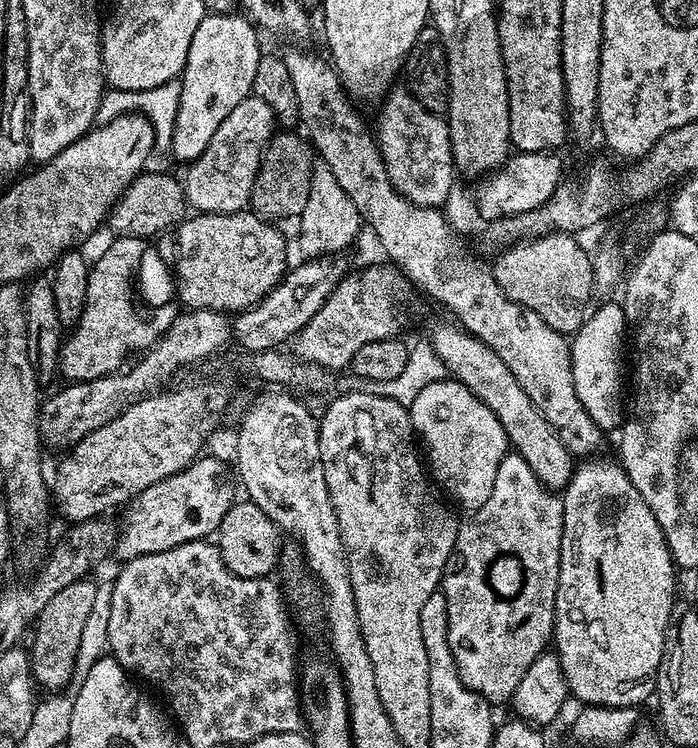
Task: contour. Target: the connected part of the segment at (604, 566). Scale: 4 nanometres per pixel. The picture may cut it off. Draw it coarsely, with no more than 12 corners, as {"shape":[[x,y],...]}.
{"shape":[[615,459],[562,490],[551,643],[581,705],[653,695],[678,569]]}

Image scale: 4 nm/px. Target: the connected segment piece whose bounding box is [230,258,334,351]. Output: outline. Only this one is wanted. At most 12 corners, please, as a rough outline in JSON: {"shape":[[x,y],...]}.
{"shape":[[328,263],[289,267],[266,299],[231,317],[231,339],[279,349],[332,293]]}

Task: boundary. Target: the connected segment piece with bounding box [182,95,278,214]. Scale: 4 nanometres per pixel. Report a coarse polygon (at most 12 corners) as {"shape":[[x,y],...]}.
{"shape":[[238,102],[182,176],[197,213],[245,211],[277,128]]}

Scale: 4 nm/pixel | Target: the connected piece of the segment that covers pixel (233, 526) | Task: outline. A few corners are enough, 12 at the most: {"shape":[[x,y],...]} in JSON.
{"shape":[[247,498],[226,510],[214,543],[238,578],[277,571],[281,529]]}

